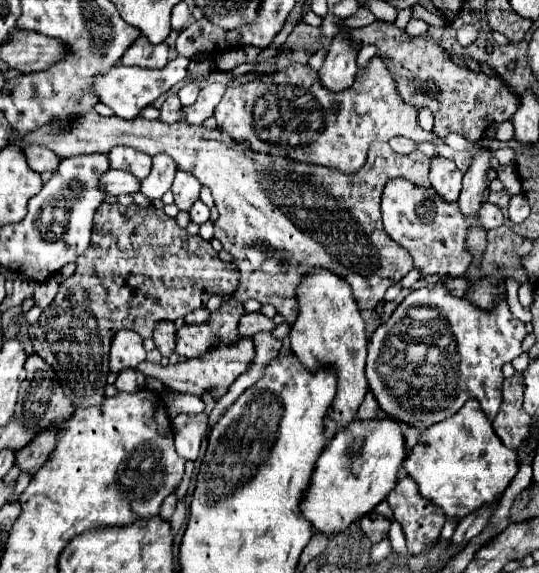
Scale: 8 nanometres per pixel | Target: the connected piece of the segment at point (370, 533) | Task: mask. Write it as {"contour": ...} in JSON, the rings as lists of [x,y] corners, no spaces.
{"contour":[[[369,513],[365,517],[361,517],[361,529],[365,531],[365,535],[373,541],[373,543],[379,543],[381,539],[387,537],[389,533],[389,527],[391,527],[391,521],[383,515],[375,515],[375,513]]]}

